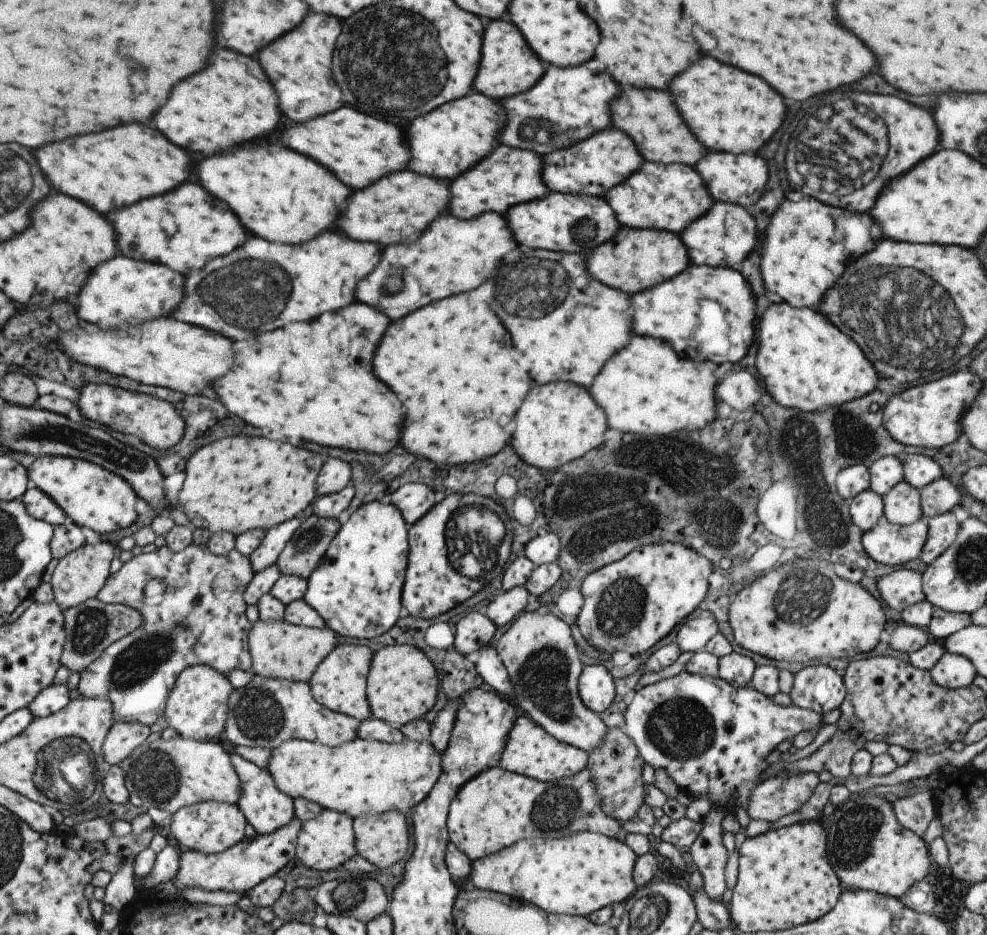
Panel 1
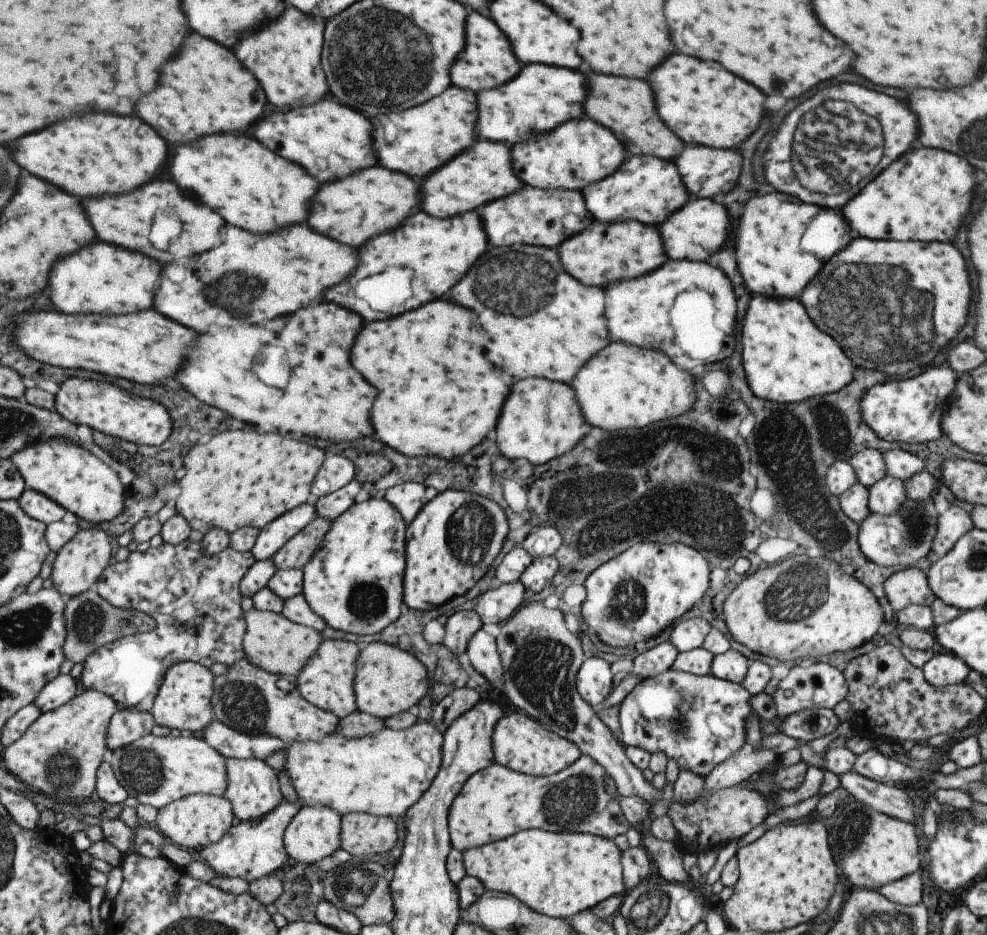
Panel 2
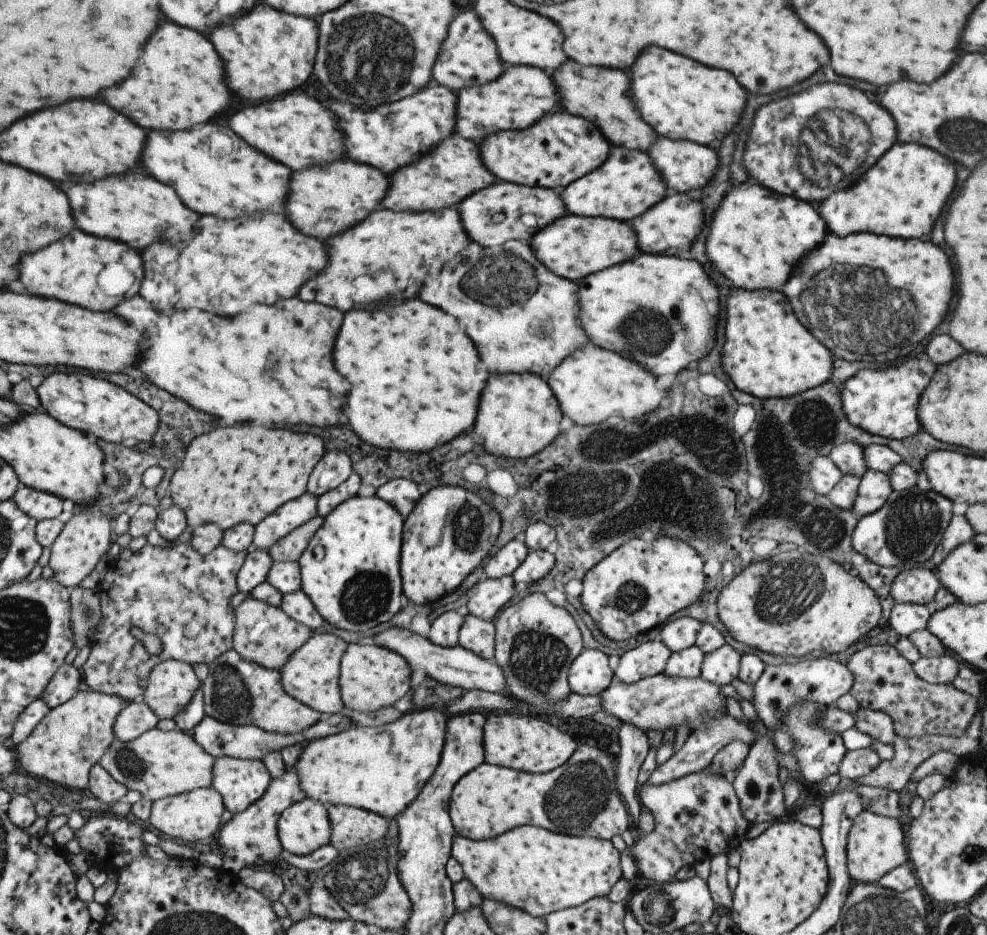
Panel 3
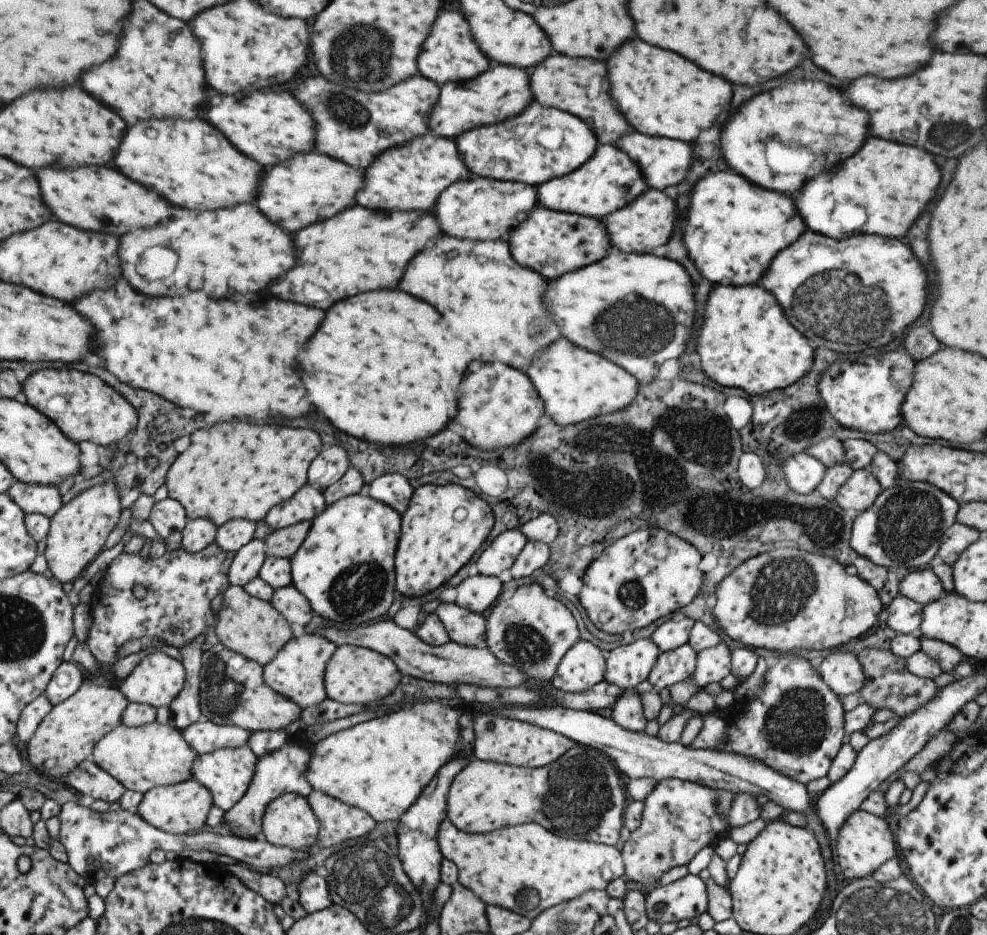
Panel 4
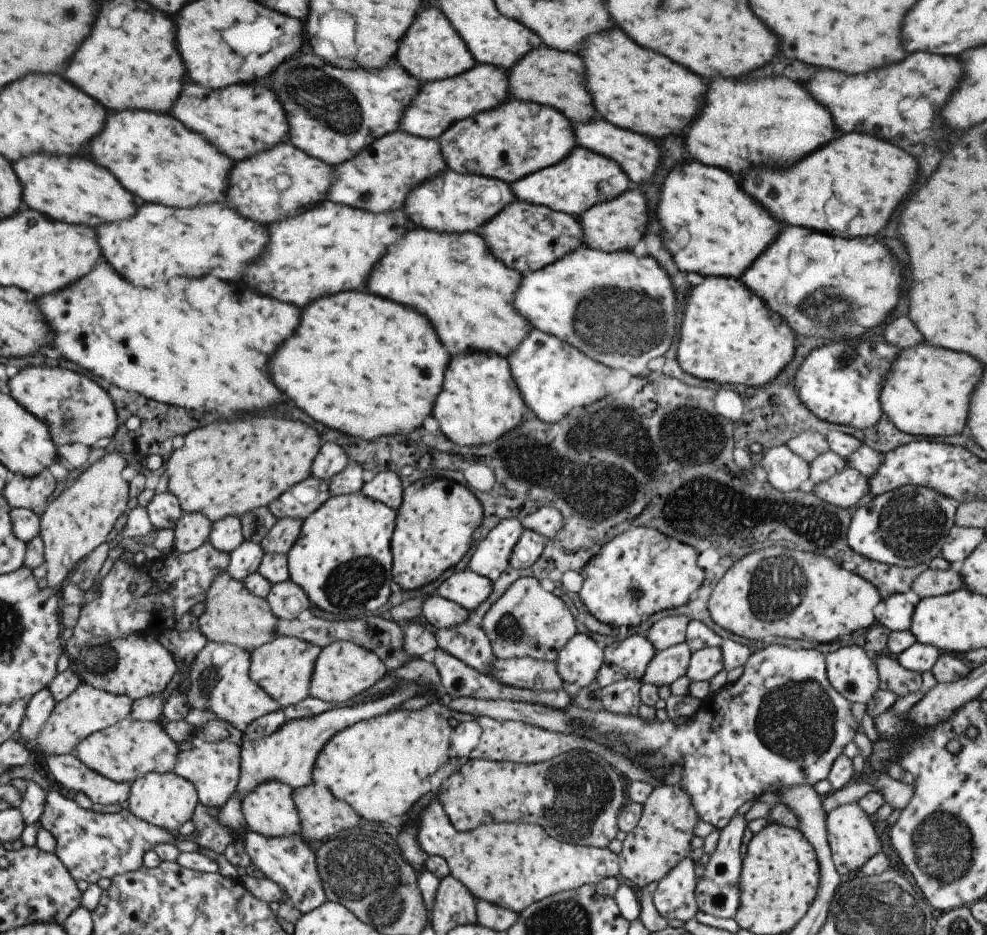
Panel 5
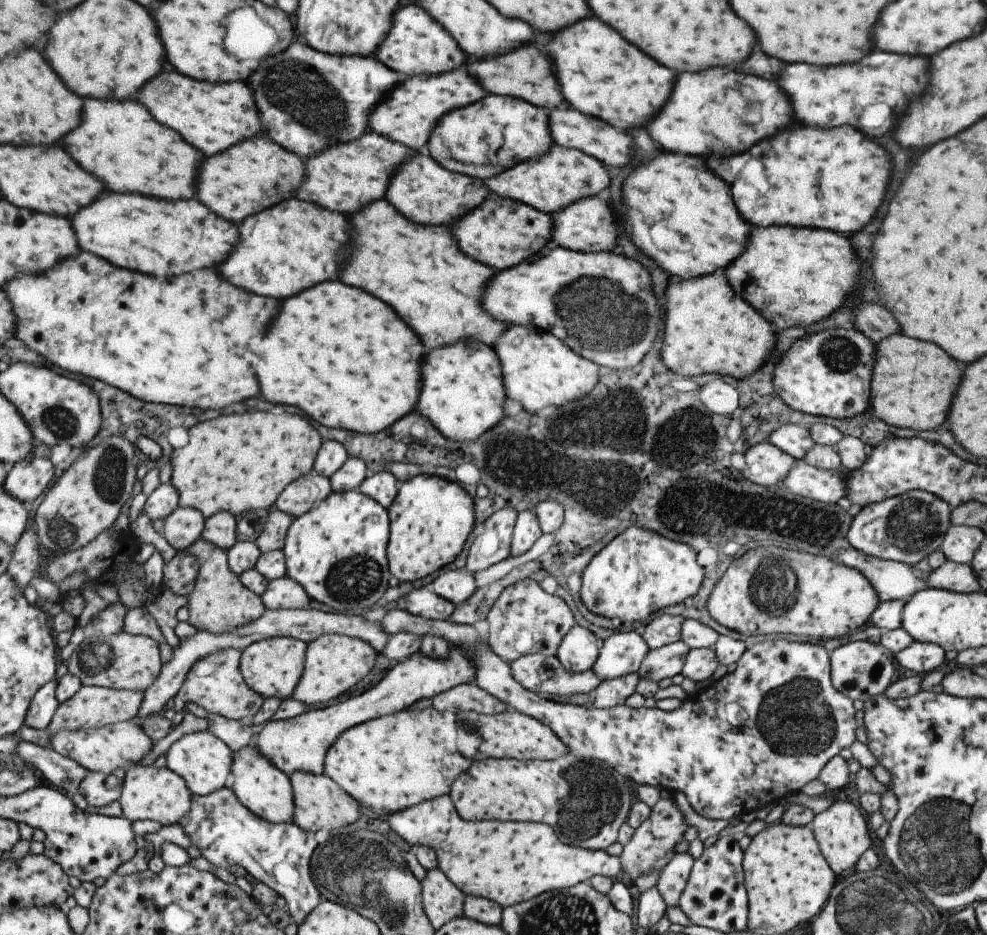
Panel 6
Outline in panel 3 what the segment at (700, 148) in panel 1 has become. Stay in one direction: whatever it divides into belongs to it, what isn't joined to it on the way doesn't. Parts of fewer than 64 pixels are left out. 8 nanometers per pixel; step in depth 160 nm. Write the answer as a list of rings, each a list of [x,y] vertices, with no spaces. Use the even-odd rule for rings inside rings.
[[[567,60],[552,74],[560,94],[558,108],[594,124],[611,145],[643,152],[657,140],[649,125],[639,118],[634,100],[629,98],[629,76],[623,70],[613,72],[609,68],[579,66],[577,62]]]

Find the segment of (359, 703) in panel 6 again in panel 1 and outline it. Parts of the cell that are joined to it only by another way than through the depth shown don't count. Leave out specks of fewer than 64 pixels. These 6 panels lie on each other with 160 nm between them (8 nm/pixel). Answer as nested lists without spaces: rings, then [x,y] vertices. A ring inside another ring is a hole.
[[[293,818],[285,826],[268,835],[257,835],[243,838],[237,845],[220,853],[203,854],[197,851],[178,853],[178,867],[173,884],[177,888],[196,886],[203,890],[223,890],[246,894],[256,884],[273,876],[294,857],[296,840],[299,834],[300,821]]]

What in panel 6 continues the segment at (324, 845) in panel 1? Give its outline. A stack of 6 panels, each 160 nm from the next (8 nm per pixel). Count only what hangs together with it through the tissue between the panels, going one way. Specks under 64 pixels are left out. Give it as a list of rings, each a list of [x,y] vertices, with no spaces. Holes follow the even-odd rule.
[[[253,745],[233,753],[228,782],[235,798],[249,813],[273,824],[291,822],[294,806],[290,780],[266,758],[260,757]]]

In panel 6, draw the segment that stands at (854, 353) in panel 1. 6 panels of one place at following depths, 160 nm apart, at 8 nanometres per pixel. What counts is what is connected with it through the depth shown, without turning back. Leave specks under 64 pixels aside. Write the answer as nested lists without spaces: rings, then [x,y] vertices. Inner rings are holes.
[[[721,272],[668,284],[660,358],[669,376],[688,379],[705,372],[717,372],[744,379],[766,364],[777,343],[771,338],[771,326],[731,288],[727,290]]]

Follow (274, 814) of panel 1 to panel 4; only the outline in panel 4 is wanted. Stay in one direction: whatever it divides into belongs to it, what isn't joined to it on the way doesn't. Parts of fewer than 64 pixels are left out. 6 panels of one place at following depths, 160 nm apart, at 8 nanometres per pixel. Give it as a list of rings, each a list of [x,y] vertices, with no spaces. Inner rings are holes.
[[[247,746],[237,748],[217,748],[206,754],[196,754],[191,762],[191,779],[199,782],[211,796],[211,804],[222,811],[227,811],[235,802],[245,795],[245,790],[251,782],[253,768],[257,758]]]

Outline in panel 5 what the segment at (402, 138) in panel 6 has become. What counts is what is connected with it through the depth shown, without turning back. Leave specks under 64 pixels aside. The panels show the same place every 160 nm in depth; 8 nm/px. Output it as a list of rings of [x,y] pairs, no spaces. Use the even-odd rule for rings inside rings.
[[[477,63],[473,68],[460,75],[422,83],[417,96],[404,110],[397,130],[405,131],[410,136],[437,140],[443,131],[454,125],[455,122],[497,108],[510,100],[507,92],[508,78],[505,74],[507,71],[501,67]]]

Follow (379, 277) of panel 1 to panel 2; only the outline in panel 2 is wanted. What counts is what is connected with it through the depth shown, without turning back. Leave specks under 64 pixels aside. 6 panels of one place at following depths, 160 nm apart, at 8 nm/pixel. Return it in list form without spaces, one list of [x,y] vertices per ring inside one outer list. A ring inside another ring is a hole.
[[[478,210],[467,211],[463,214],[456,214],[449,218],[431,218],[425,212],[417,212],[407,222],[389,234],[383,234],[379,238],[373,238],[365,246],[359,248],[359,266],[355,274],[344,278],[338,285],[330,286],[324,296],[329,303],[335,302],[339,306],[347,306],[347,310],[355,310],[355,314],[361,314],[363,320],[371,322],[367,318],[367,304],[357,300],[354,294],[355,284],[361,278],[367,278],[371,274],[383,272],[387,266],[405,266],[411,268],[415,274],[415,280],[411,282],[413,296],[407,300],[407,310],[413,310],[421,304],[427,304],[435,298],[441,298],[453,284],[459,282],[459,278],[469,270],[469,266],[485,252],[487,235],[481,232],[482,220]]]

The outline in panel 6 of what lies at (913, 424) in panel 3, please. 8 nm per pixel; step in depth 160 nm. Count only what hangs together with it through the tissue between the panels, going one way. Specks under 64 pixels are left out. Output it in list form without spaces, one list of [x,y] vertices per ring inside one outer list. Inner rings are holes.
[[[834,328],[805,335],[793,340],[791,348],[778,356],[772,372],[772,383],[779,398],[793,410],[832,419],[848,419],[869,412],[870,382],[876,346],[872,340],[855,329]]]

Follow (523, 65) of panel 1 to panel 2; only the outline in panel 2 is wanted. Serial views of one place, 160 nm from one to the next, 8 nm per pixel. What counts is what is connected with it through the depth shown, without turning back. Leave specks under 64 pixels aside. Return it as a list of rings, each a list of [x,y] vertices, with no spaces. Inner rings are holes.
[[[469,11],[466,18],[464,47],[450,68],[450,81],[456,87],[478,93],[495,89],[510,81],[521,70],[510,42],[486,13]]]

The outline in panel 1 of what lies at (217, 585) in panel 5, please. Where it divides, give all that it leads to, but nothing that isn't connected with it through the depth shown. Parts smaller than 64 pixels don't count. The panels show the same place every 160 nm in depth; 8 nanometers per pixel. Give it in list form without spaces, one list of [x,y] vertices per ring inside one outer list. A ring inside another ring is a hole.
[[[255,621],[248,633],[251,671],[260,677],[307,683],[316,666],[339,644],[327,627],[302,627],[281,621]]]

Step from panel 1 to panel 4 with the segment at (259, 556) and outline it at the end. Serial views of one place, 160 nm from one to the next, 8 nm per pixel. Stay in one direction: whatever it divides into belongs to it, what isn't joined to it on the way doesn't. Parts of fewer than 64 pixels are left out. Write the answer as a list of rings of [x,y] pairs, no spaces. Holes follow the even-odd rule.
[[[305,484],[288,500],[273,506],[263,518],[263,522],[272,531],[279,530],[299,522],[312,522],[325,509],[322,491]]]

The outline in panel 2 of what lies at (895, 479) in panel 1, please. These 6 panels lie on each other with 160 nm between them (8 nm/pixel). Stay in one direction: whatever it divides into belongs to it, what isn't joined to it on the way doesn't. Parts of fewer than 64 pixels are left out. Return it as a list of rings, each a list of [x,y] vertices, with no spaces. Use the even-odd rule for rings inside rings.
[[[863,449],[848,458],[849,464],[855,471],[857,483],[869,488],[886,474],[882,453],[875,449]]]

